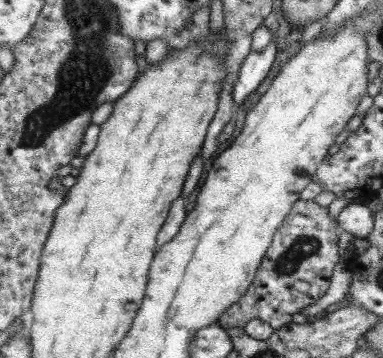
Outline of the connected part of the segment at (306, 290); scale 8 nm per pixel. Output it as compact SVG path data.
M303 200L297 202L297 208L293 209L295 217L301 221L301 217L305 215L305 223L313 223L313 225L289 225L284 223L279 231L272 238L272 246L268 250L268 254L264 257L263 263L257 272L256 279L253 280L252 287L245 293L243 299L233 304L224 315L220 317L219 325L225 329L233 326L244 329L245 324L252 319L259 318L261 321L268 323L274 330L283 328L284 325L292 323L292 317L295 313L299 313L301 309L317 303L319 298L327 292L329 281L331 281L331 271L333 267L341 261L339 259L339 247L337 247L337 225L333 223L333 219L327 213L327 207L315 205L315 203L303 203Z

